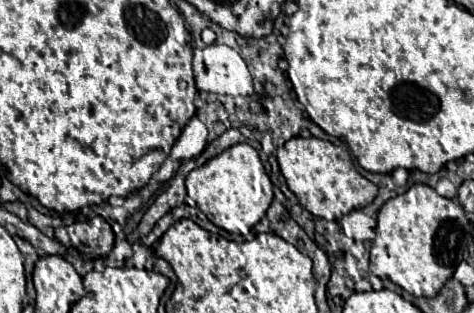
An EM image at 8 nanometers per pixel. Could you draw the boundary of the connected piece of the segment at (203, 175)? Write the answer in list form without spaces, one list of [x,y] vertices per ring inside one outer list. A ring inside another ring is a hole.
[[[248,143],[232,145],[202,167],[192,170],[186,177],[187,197],[192,197],[196,206],[216,227],[228,233],[246,235],[266,215],[272,203],[272,183],[264,171],[260,155]]]

